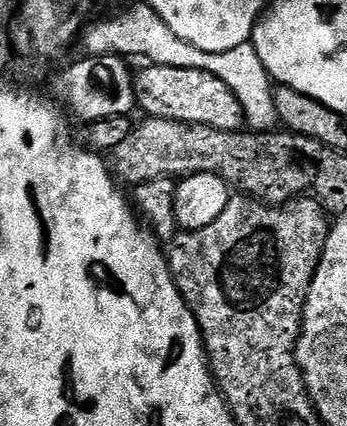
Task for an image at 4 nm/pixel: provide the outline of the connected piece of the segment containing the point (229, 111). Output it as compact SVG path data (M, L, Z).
M166 66L144 67L146 70L136 75L137 106L145 109L150 118L166 118L176 122L189 122L192 126L210 126L216 130L240 130L246 125L245 113L231 88L219 80L219 76L211 76L211 72L192 70L191 68L167 68Z

